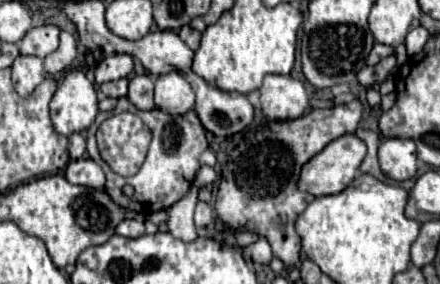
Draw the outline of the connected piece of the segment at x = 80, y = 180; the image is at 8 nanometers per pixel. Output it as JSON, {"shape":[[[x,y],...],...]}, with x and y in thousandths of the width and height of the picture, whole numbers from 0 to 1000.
{"shape":[[[205,556],[164,563],[150,592],[150,634],[159,634],[164,648],[214,662],[214,669],[236,669],[236,648],[241,648],[241,620],[232,592]]]}

